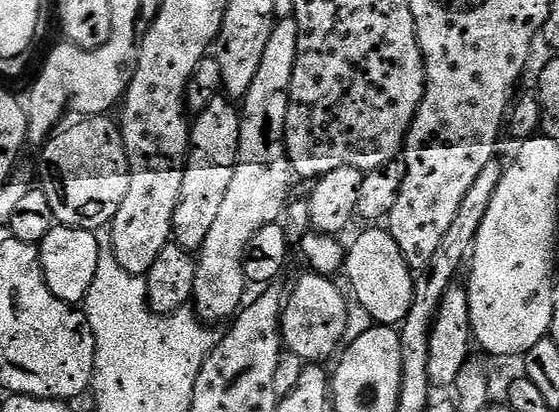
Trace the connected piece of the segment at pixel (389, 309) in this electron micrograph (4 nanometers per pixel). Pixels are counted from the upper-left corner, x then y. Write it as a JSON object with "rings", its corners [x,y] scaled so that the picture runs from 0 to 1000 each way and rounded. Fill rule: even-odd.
{"rings":[[[657,549],[617,612],[617,663],[642,738],[678,791],[719,789],[739,743],[744,672],[717,617],[698,561],[685,549]]]}

